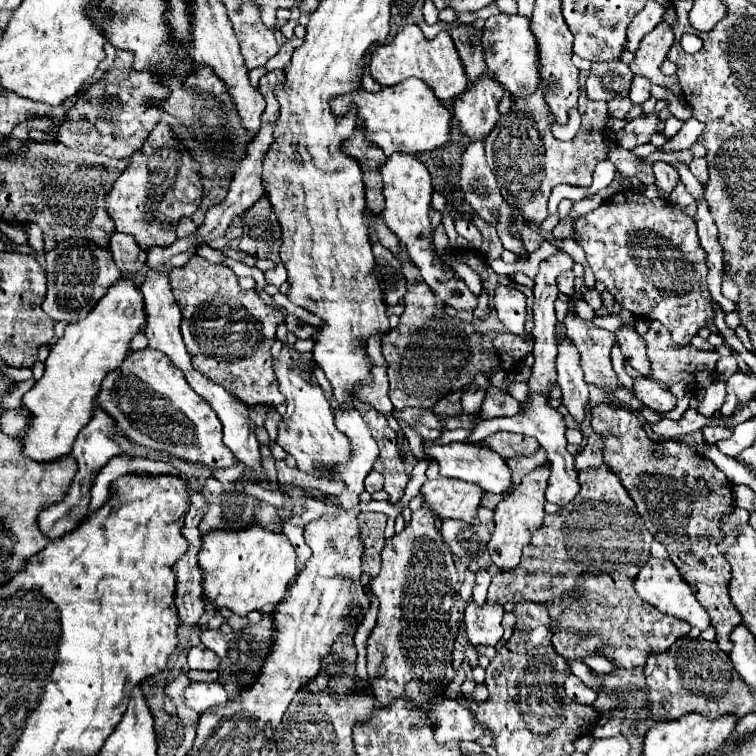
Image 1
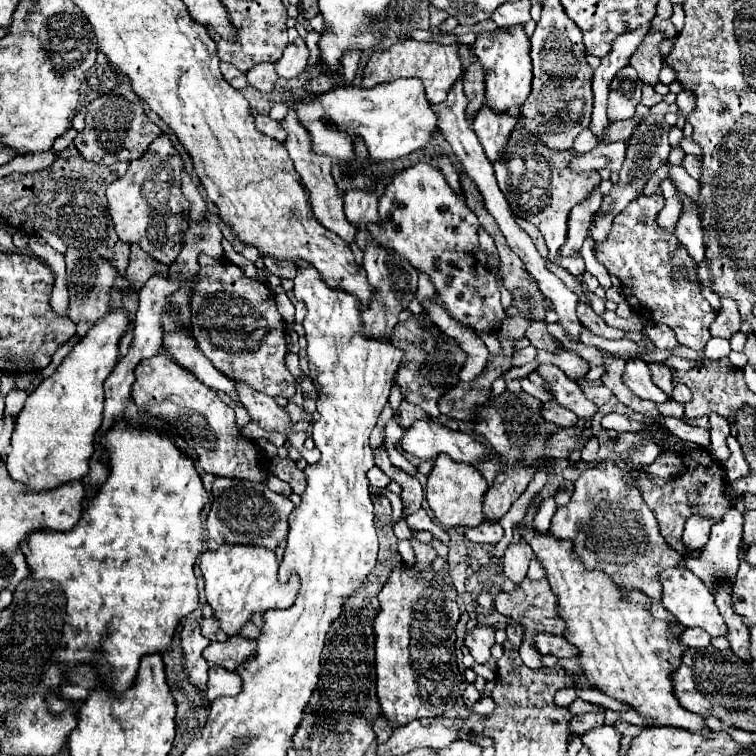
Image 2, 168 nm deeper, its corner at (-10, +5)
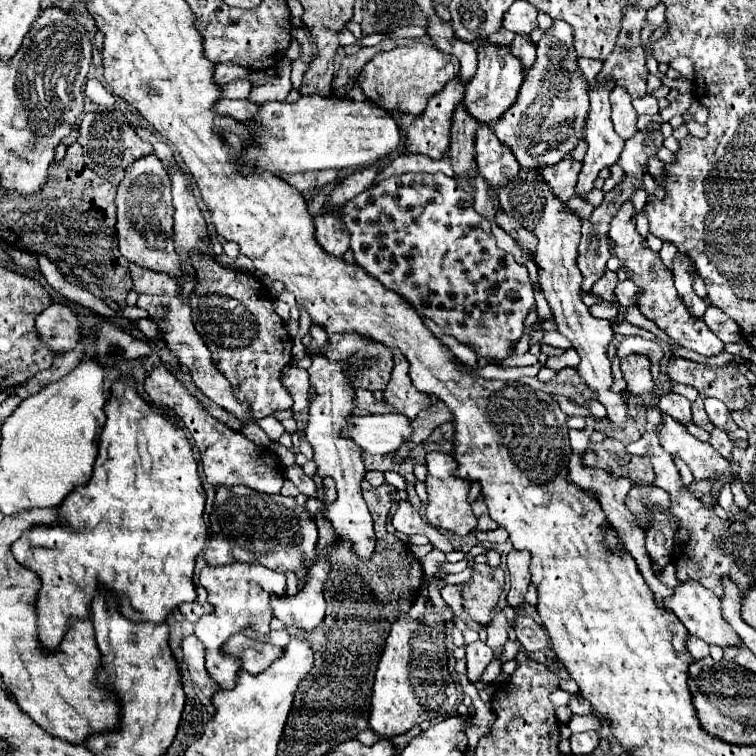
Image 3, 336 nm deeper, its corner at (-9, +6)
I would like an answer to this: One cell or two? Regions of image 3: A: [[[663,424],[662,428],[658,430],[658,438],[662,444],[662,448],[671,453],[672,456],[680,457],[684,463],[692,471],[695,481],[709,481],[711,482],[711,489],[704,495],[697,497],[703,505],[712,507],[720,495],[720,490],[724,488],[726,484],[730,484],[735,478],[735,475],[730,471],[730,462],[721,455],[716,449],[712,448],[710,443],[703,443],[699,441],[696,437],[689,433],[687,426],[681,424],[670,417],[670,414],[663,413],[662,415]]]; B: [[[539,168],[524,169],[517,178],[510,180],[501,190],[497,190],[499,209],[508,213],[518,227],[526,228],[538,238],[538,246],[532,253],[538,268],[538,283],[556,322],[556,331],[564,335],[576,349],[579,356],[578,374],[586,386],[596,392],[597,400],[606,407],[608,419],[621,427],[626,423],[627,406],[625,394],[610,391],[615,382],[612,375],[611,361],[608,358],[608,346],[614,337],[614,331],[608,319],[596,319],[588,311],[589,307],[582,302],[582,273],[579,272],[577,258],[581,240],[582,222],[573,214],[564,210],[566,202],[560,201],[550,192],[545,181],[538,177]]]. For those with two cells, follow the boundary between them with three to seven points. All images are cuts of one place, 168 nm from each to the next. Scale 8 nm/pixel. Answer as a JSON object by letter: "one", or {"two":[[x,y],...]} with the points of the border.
{"A":"one","B":"one"}

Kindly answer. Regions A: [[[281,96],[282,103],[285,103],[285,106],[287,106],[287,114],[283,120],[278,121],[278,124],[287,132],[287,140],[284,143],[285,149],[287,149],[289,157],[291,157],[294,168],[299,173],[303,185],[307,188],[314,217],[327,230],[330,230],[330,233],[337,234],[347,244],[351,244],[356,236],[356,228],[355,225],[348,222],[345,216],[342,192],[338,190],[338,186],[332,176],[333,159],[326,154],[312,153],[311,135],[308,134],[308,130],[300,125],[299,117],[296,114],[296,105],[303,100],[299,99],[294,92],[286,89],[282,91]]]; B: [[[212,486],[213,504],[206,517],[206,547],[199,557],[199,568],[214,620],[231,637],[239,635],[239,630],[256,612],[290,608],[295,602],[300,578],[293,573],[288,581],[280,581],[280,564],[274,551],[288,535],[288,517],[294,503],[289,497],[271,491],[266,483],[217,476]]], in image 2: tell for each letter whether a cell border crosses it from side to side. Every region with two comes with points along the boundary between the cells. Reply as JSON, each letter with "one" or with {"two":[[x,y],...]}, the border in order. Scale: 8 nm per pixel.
{"A":"one","B":{"two":[[205,549],[216,549],[225,542],[228,544],[263,545],[273,550]]}}

